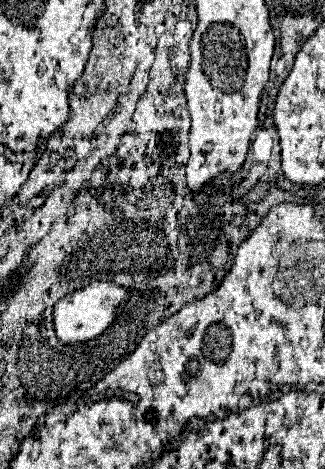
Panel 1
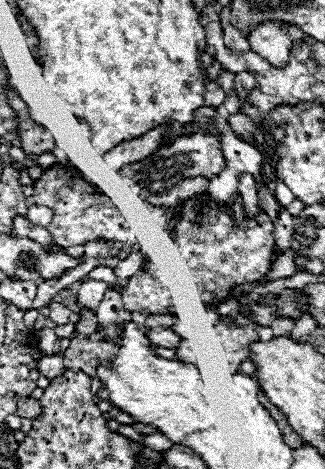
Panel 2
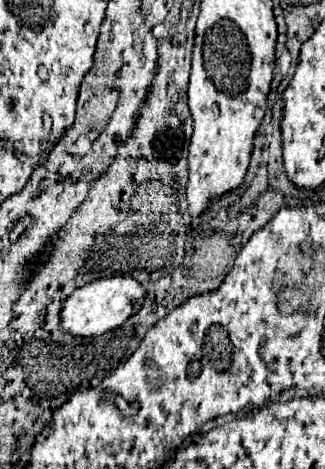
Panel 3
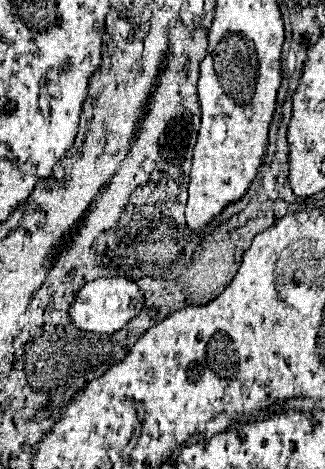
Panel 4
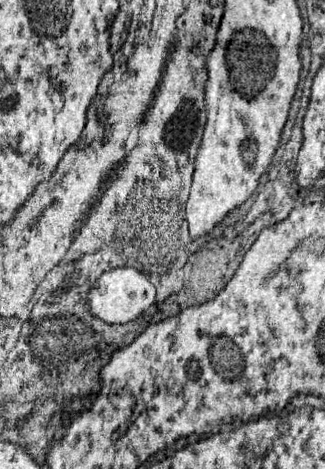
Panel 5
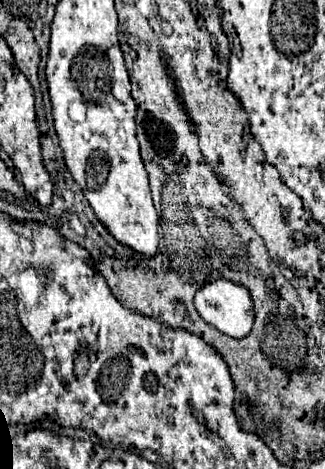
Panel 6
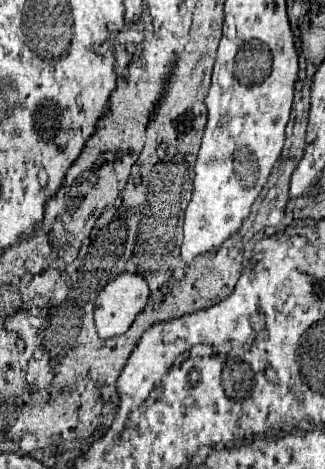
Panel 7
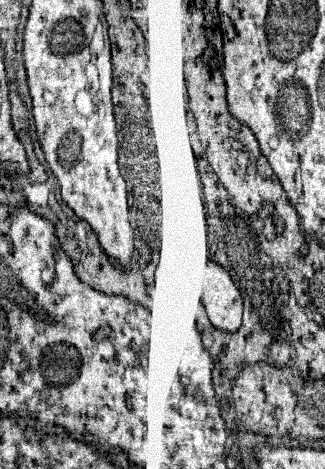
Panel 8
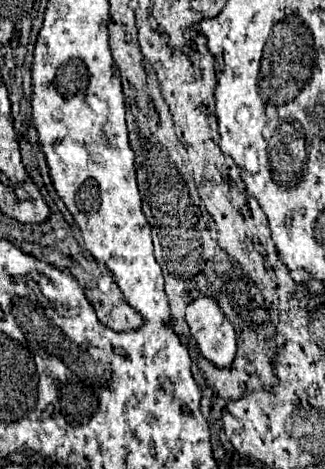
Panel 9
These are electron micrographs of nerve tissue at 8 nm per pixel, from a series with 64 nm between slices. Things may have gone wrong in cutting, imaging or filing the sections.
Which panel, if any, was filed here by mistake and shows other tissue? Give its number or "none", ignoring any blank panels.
2

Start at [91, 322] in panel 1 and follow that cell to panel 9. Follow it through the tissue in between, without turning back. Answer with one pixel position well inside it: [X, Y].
[215, 337]

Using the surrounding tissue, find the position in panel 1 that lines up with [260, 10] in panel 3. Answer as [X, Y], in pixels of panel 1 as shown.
[261, 14]

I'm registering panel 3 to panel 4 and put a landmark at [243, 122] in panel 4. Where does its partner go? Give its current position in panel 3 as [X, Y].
[240, 120]

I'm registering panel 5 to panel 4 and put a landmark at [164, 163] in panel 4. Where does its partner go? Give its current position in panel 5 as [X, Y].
[166, 154]

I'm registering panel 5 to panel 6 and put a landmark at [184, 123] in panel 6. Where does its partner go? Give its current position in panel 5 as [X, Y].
[158, 109]

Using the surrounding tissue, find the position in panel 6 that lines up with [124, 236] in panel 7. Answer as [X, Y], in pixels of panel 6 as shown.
[218, 240]

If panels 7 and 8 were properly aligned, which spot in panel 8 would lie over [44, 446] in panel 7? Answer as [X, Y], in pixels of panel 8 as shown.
[286, 438]

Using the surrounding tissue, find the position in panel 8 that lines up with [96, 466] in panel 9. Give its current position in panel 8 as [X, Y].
[72, 430]

